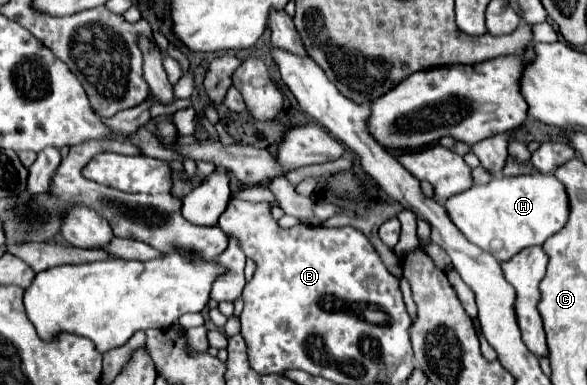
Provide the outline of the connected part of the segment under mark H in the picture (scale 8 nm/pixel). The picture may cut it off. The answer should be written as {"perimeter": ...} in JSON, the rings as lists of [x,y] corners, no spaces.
{"perimeter":[[[521,174],[521,176],[497,176],[493,178],[489,184],[483,186],[473,186],[461,194],[451,196],[445,202],[445,210],[451,218],[451,222],[463,232],[463,236],[467,240],[471,240],[475,246],[487,250],[489,254],[493,254],[499,262],[507,262],[511,256],[515,256],[519,250],[527,248],[527,246],[537,246],[543,244],[549,236],[553,236],[555,232],[559,232],[569,216],[569,202],[567,202],[567,192],[563,188],[563,184],[559,184],[559,180],[553,174]]]}

